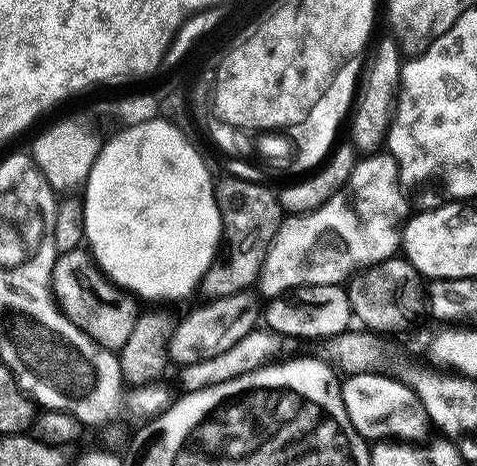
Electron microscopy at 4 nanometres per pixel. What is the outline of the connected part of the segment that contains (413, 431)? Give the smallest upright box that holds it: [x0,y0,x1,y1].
[341,371,430,441]

